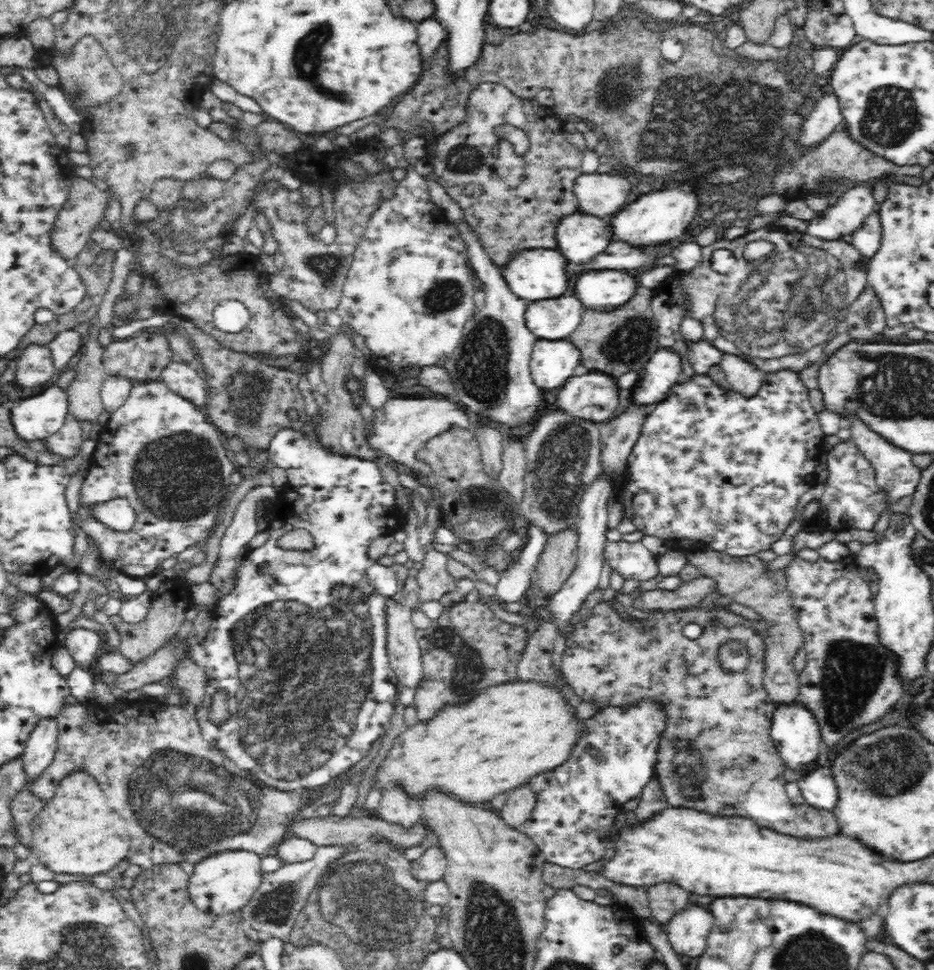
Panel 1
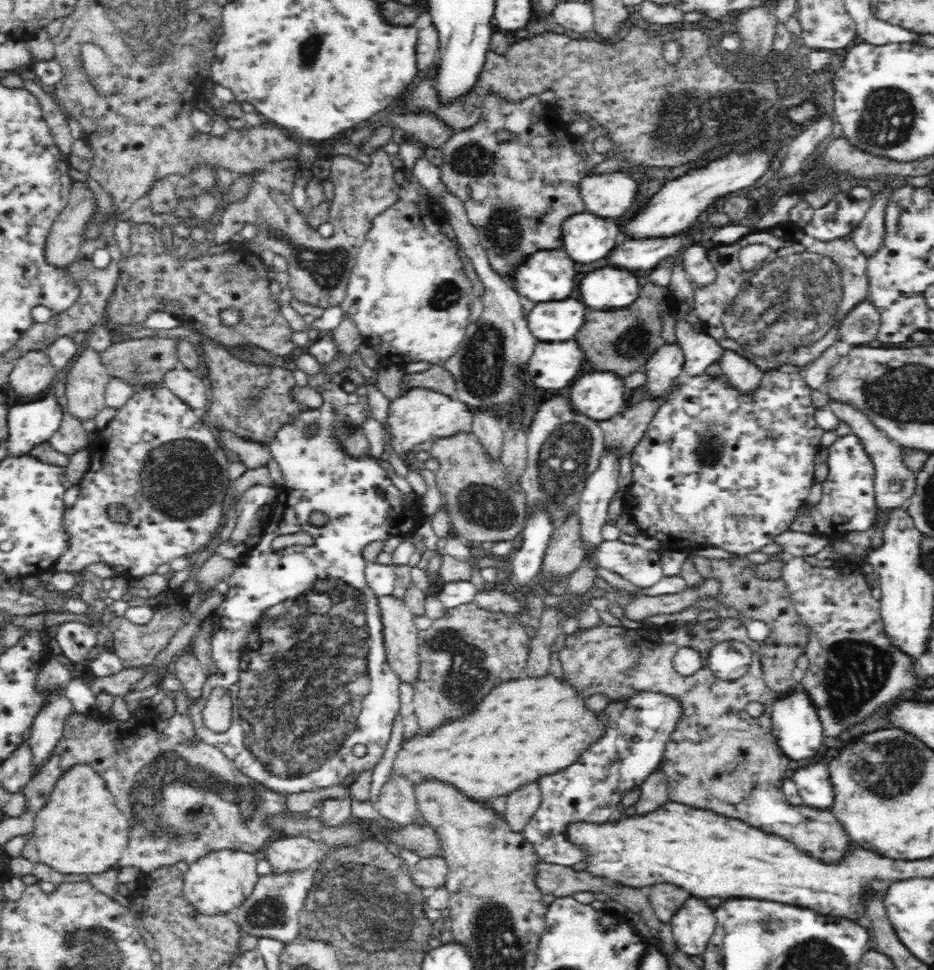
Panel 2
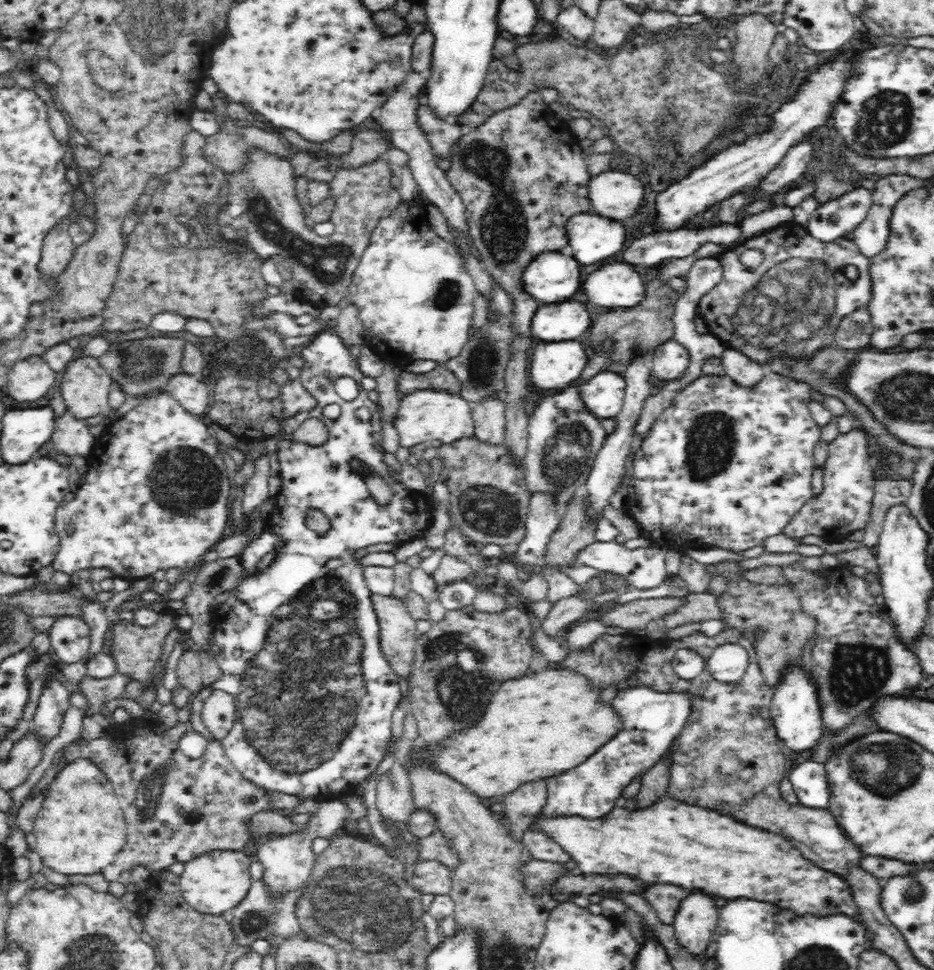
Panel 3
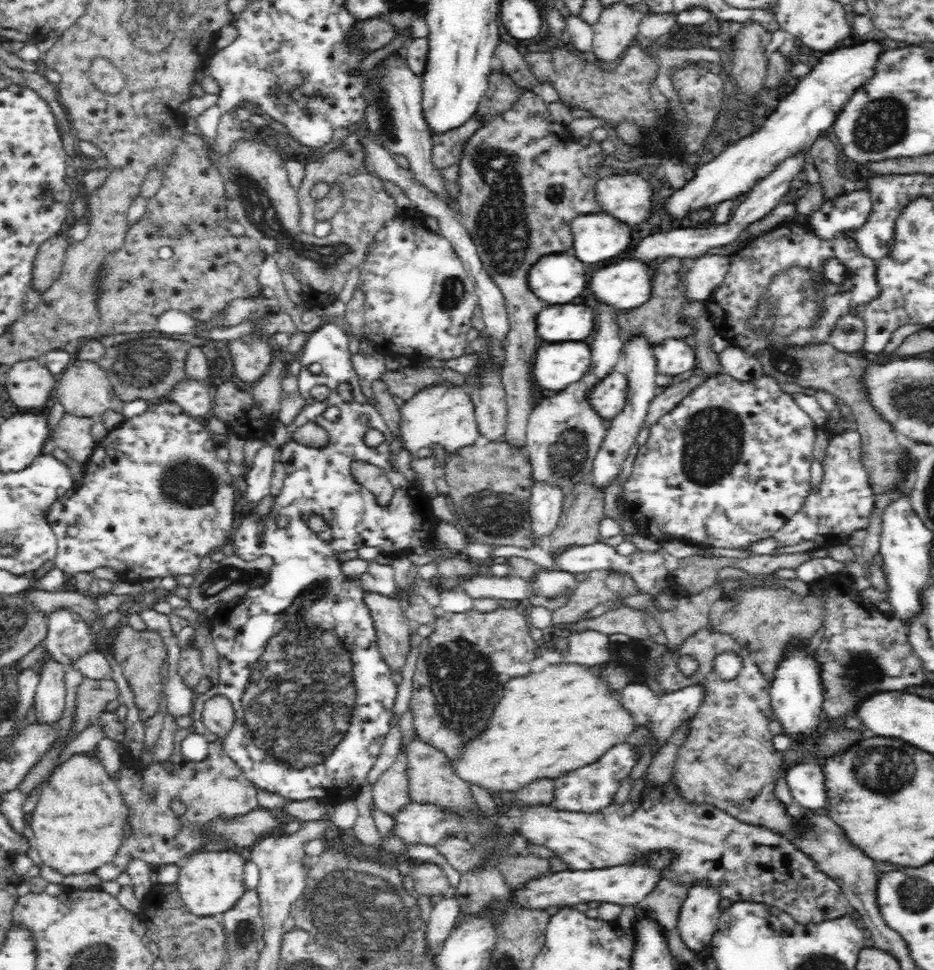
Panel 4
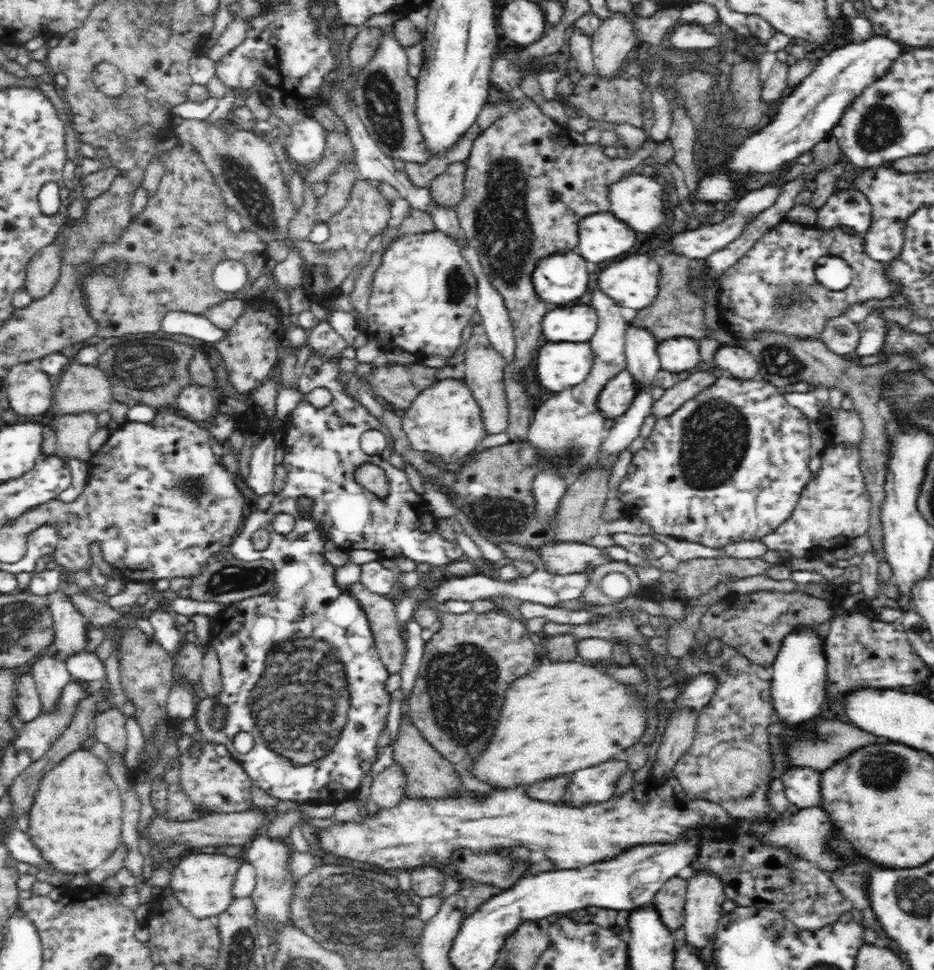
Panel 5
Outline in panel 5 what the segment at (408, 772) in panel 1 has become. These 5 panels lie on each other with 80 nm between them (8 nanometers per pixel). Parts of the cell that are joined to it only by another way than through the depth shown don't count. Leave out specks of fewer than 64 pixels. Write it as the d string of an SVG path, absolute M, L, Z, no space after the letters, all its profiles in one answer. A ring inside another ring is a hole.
M576 660L574 661L545 661L538 669L533 669L527 672L524 676L514 678L510 684L508 684L508 690L506 690L506 698L502 702L502 708L500 708L500 716L498 716L498 722L496 722L496 730L494 734L490 736L490 740L486 742L484 750L480 752L480 756L472 758L472 766L468 768L470 776L480 780L480 782L486 782L494 788L516 788L516 786L526 786L526 784L534 784L536 780L544 780L544 778L556 778L560 774L566 774L566 772L574 772L574 770L580 770L580 768L588 768L588 766L594 766L594 764L600 764L602 760L608 760L610 756L616 756L618 752L622 752L624 748L632 746L639 742L640 734L644 732L644 714L640 712L640 708L630 700L630 694L626 692L626 686L622 684L616 684L610 676L606 676L602 672L602 668L598 666L586 666Z

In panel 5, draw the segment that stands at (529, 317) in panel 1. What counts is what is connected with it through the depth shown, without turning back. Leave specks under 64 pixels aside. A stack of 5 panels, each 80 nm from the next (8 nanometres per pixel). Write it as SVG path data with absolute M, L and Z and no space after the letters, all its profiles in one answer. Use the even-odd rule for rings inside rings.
M590 304L558 305L540 322L541 335L549 342L589 343L597 325L597 312Z

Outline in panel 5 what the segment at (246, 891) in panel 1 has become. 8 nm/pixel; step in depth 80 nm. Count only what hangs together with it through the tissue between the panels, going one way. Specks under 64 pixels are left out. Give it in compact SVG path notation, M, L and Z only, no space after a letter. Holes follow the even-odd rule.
M230 849L212 854L189 853L188 856L180 860L178 866L173 868L170 886L183 906L194 916L202 919L217 916L224 912L237 897L234 896L233 888L244 862L243 855Z

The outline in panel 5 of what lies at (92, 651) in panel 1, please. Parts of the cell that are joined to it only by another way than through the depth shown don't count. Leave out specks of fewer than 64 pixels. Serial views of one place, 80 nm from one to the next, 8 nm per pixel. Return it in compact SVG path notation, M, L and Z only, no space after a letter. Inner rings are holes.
M54 593L47 598L54 634L41 653L46 652L56 660L66 662L88 648L87 622L66 595Z

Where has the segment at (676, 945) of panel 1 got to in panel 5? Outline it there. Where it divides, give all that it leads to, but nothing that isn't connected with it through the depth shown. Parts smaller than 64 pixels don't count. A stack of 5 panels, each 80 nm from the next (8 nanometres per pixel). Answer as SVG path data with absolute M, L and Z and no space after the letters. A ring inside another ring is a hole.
M698 874L687 882L687 893L682 910L684 942L692 950L710 947L718 920L723 915L722 883L710 874Z

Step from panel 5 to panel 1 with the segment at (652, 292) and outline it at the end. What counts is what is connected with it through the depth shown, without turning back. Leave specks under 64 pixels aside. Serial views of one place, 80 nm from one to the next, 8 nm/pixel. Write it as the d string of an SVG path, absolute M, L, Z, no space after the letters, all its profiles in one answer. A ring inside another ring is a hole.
M590 270L586 274L576 276L574 282L574 294L584 304L582 307L602 312L610 312L611 309L622 306L636 292L636 289L636 276L623 270Z

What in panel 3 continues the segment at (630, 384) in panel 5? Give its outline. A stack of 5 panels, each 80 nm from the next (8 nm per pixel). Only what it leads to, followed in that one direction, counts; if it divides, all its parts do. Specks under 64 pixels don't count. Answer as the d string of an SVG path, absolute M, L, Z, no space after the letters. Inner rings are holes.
M606 369L579 383L579 400L588 413L602 420L620 414L624 398L622 375Z

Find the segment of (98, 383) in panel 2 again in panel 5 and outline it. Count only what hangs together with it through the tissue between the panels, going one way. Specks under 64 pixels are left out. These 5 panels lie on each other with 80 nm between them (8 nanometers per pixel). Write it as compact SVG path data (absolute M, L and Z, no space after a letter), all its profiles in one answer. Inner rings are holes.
M73 361L60 376L53 398L60 407L58 414L79 415L109 411L113 401L113 383L96 365Z

